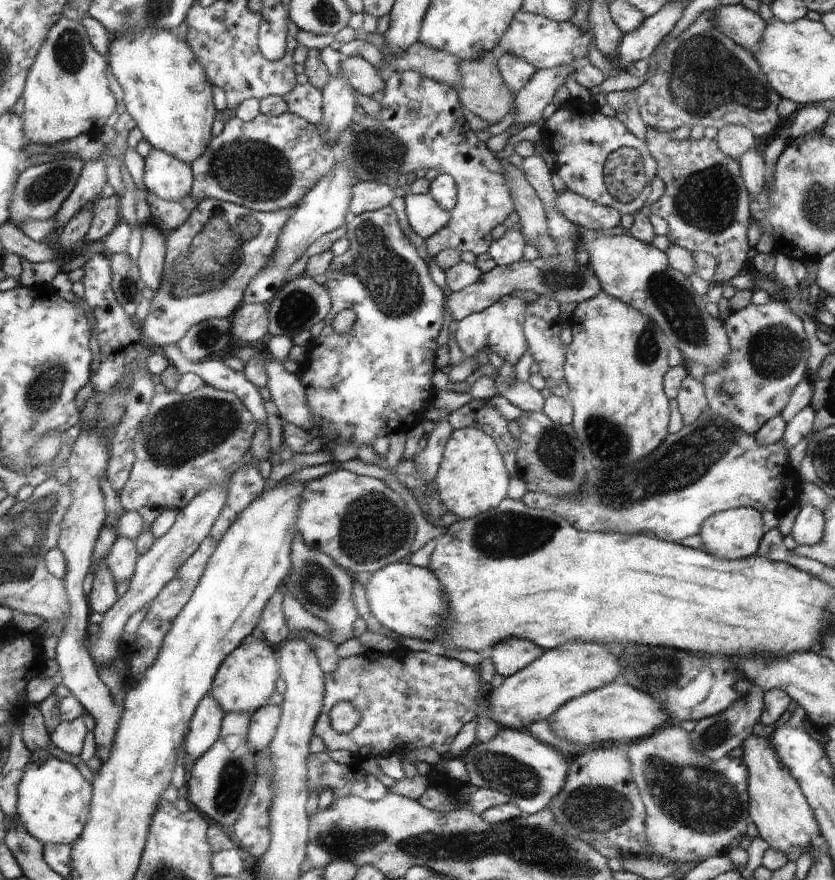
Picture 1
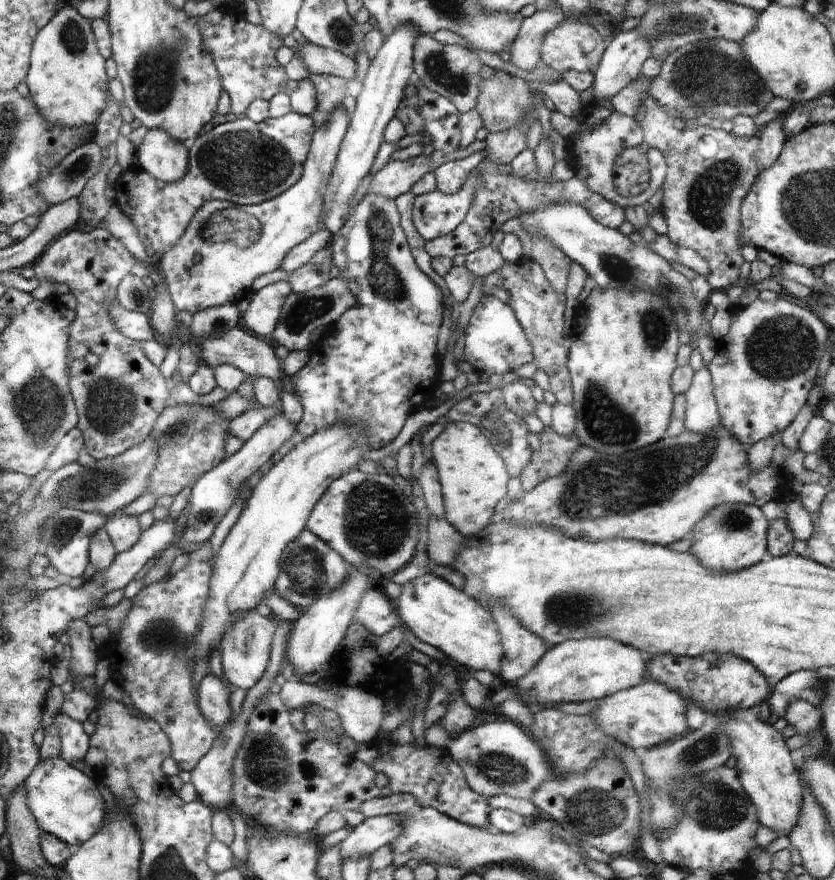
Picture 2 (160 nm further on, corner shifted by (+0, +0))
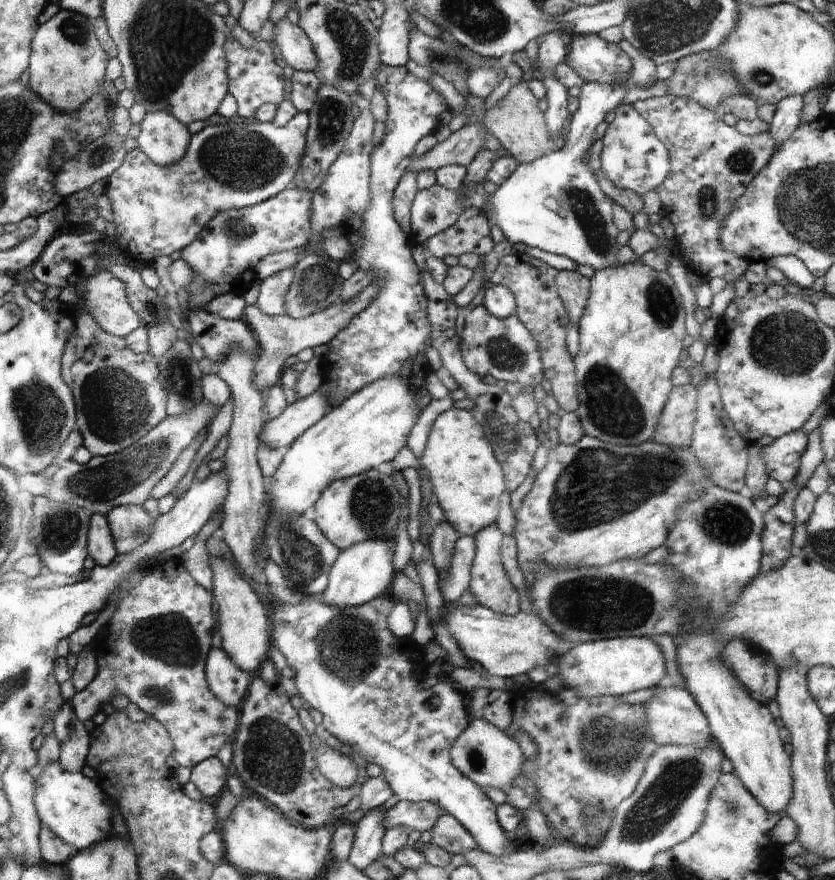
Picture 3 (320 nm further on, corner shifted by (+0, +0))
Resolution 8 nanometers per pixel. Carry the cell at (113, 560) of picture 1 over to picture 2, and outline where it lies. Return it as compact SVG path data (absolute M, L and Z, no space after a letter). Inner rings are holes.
M124 511L109 515L104 527L117 553L123 553L132 548L143 531L137 516Z

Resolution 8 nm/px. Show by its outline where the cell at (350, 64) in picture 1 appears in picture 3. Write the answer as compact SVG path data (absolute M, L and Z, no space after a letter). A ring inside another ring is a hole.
M287 17L277 20L274 24L274 42L280 48L286 64L295 71L317 72L317 56L300 25L293 25Z

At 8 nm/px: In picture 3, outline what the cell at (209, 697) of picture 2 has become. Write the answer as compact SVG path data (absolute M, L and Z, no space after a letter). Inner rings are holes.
M214 647L208 658L207 680L214 695L224 704L236 707L248 690L250 675L224 649Z

